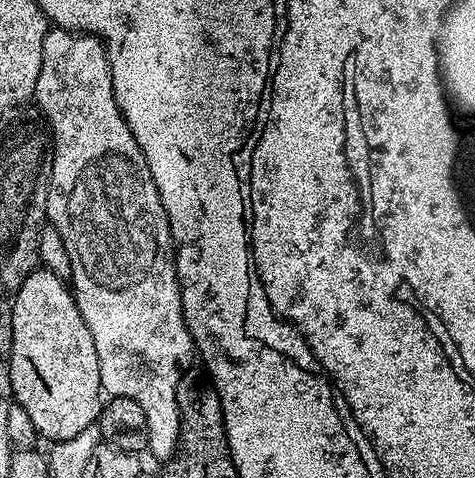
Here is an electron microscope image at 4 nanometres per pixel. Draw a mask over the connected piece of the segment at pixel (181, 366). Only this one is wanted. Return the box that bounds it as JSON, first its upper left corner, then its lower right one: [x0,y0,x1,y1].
[33,28,197,459]

